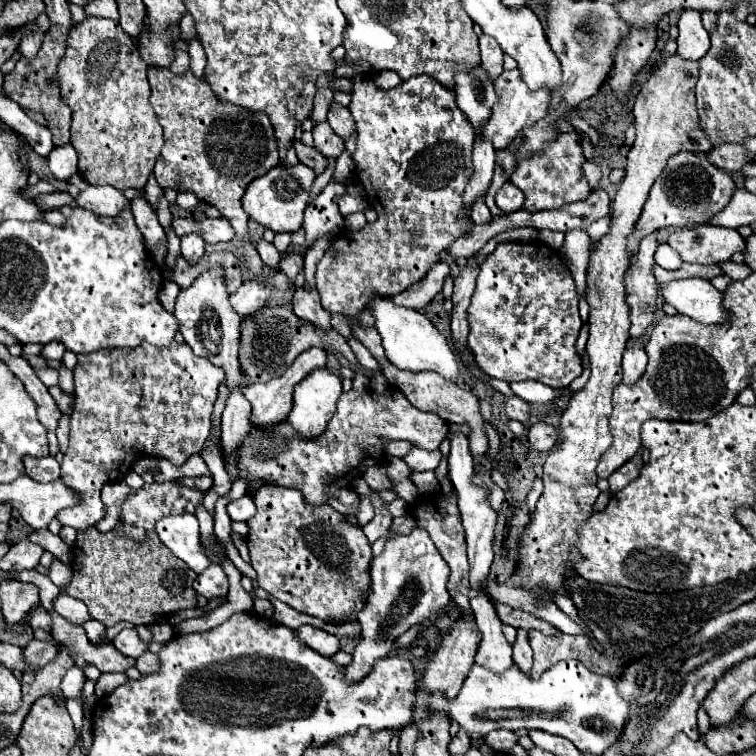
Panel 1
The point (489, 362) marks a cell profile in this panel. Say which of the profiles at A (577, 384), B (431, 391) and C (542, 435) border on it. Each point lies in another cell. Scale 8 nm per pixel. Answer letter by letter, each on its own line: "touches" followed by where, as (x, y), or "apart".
A: touches (582, 369)
B: apart
C: apart

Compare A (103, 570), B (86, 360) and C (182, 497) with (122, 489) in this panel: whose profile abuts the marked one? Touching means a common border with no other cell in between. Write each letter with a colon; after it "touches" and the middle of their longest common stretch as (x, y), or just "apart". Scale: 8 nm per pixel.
A: touches (106, 531)
B: touches (101, 498)
C: touches (121, 504)

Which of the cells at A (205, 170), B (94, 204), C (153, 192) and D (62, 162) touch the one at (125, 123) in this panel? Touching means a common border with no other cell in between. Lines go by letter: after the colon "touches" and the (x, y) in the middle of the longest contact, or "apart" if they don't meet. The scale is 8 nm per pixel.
A: touches (156, 118)
B: touches (106, 184)
C: touches (147, 181)
D: touches (77, 156)

